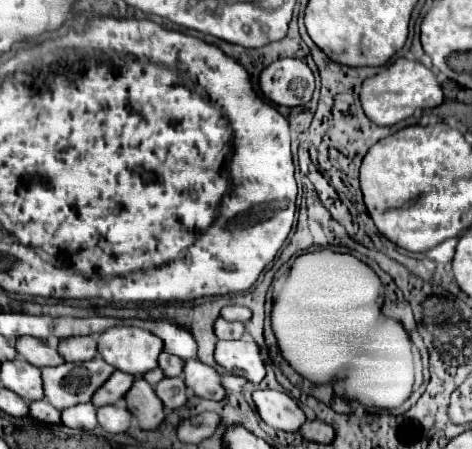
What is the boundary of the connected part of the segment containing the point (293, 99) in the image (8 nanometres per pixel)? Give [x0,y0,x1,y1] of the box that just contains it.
[259,59,315,107]

